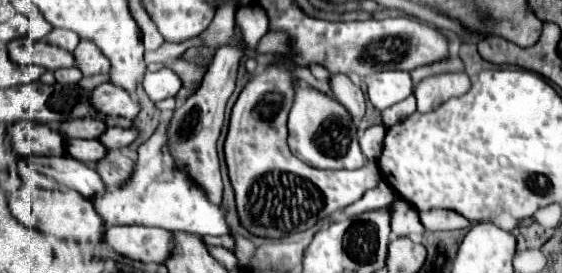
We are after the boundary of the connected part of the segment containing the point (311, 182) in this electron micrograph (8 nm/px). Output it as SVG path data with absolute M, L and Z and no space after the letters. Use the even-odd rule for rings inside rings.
M269 66L247 82L231 114L225 160L235 188L241 224L253 236L283 238L307 230L325 216L351 206L381 182L379 166L373 160L357 170L343 172L305 166L291 154L287 146L287 114L293 96L291 82L293 78L285 66Z

